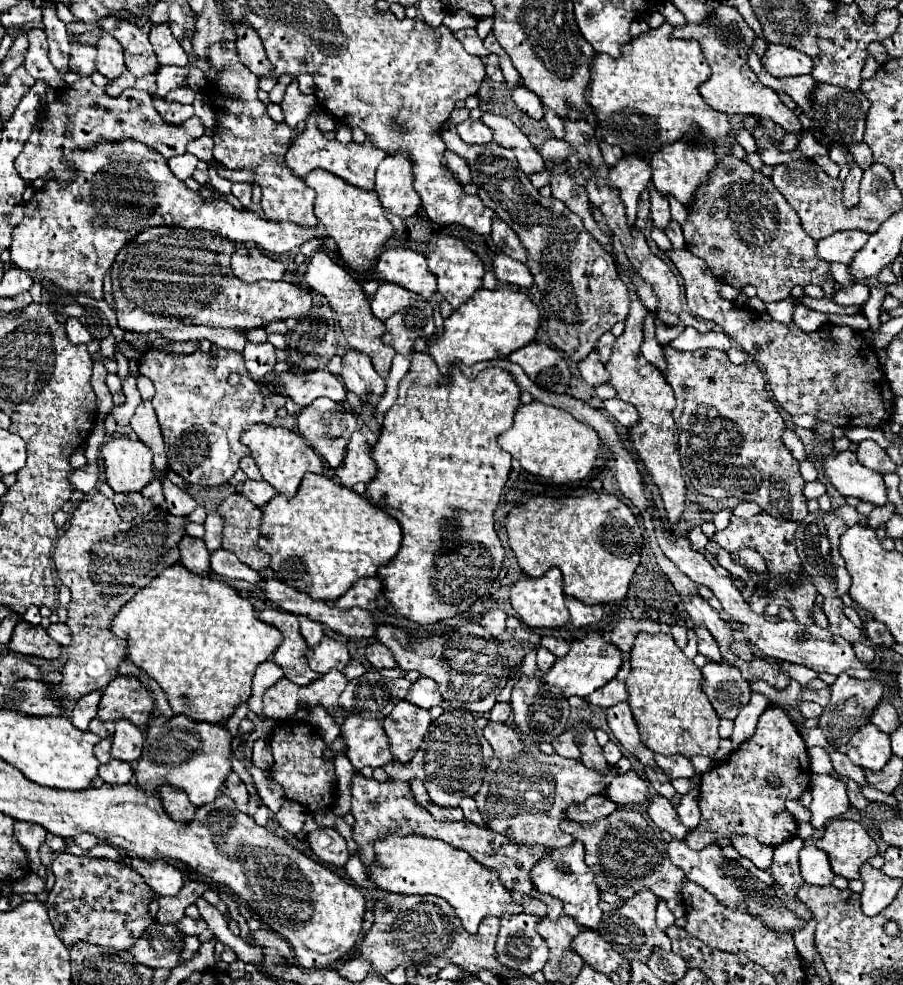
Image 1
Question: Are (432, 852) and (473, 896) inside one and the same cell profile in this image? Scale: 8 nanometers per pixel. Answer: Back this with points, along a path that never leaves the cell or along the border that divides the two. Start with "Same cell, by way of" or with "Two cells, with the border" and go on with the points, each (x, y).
Same cell, by way of (451, 871)

